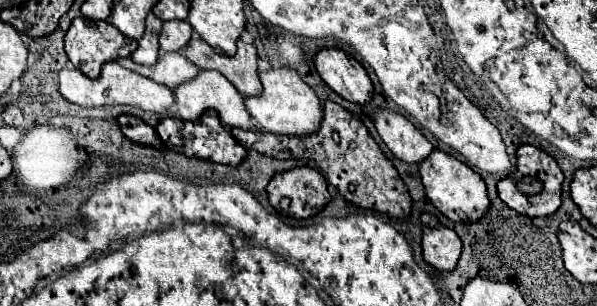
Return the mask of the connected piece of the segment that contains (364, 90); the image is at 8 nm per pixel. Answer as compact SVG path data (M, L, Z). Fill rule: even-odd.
M338 48L322 50L314 58L320 78L344 100L354 104L368 104L374 96L372 80L364 66Z

